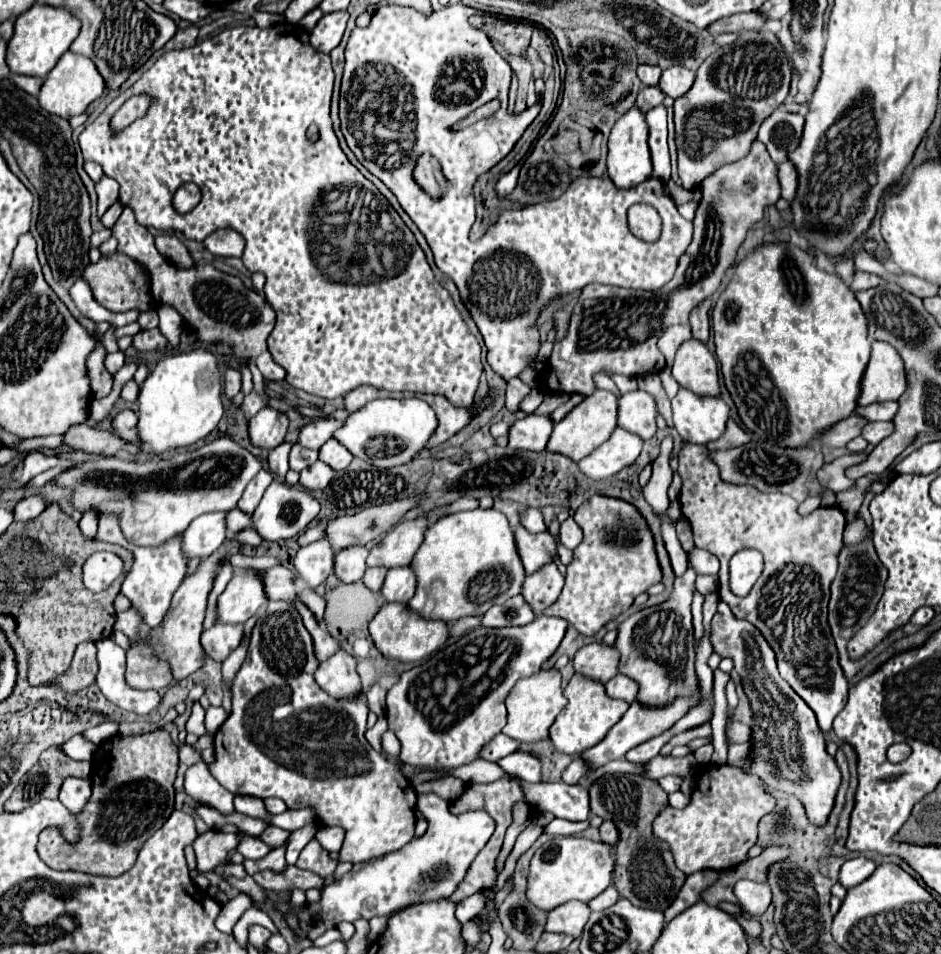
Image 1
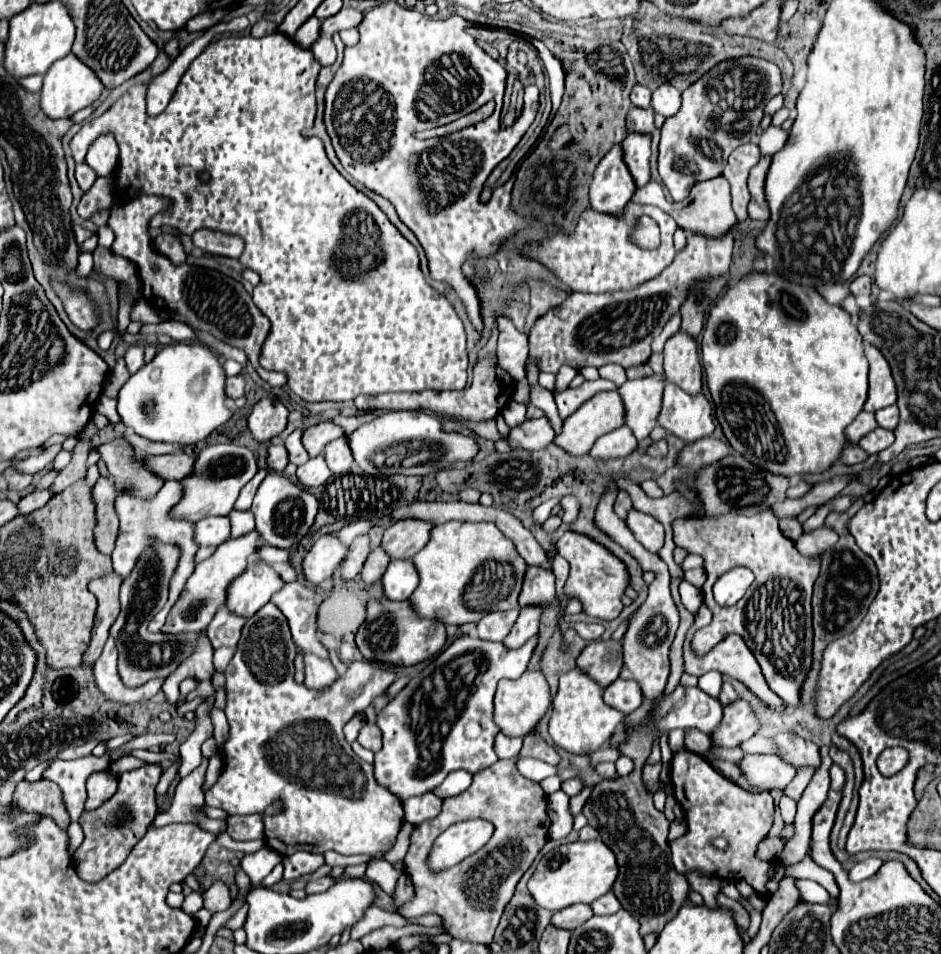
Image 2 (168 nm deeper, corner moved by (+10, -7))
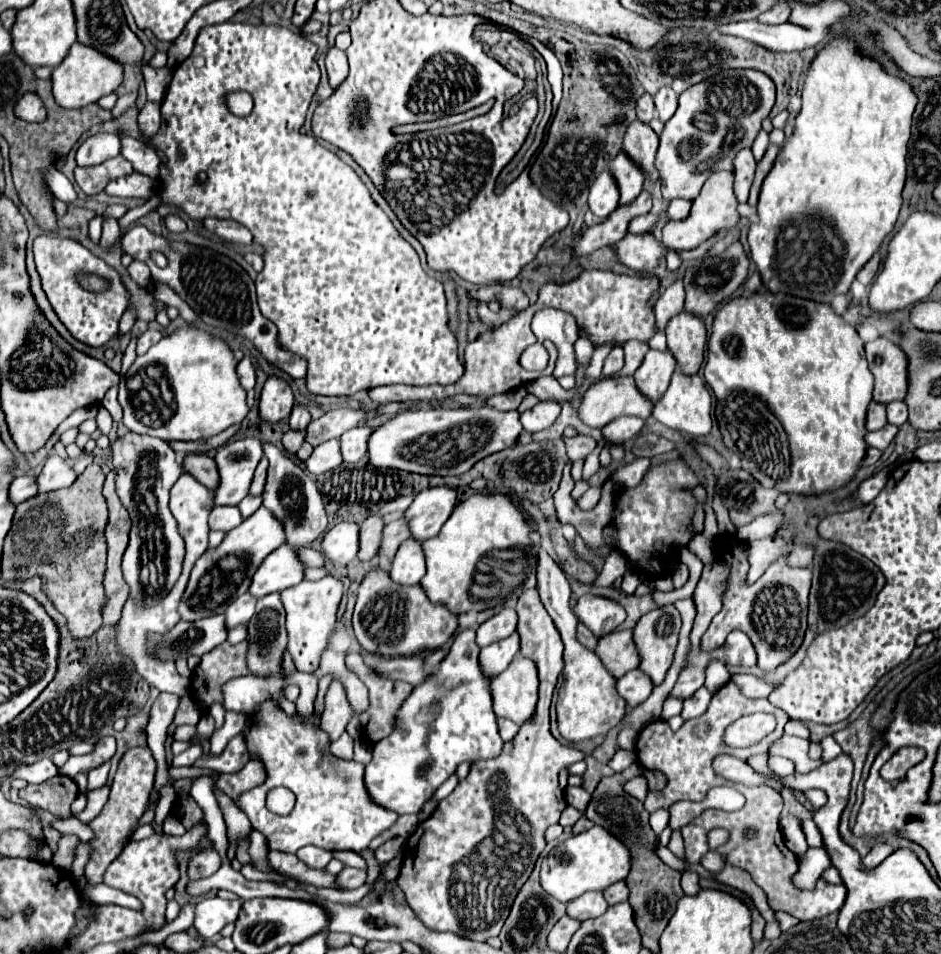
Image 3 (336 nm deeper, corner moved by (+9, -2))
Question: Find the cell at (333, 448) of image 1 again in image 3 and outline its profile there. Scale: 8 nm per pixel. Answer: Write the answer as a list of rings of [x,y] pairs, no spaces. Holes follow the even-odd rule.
[[[361,424],[361,426],[347,430],[341,436],[341,452],[343,452],[345,462],[357,462],[359,458],[367,454],[367,442],[369,442],[371,432],[373,432],[371,426]]]

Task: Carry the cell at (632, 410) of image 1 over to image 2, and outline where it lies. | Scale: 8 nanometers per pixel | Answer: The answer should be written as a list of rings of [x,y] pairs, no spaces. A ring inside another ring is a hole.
[[[650,375],[644,379],[626,381],[618,387],[624,403],[624,425],[632,429],[638,441],[646,439],[656,425],[656,417],[662,405],[664,375]]]

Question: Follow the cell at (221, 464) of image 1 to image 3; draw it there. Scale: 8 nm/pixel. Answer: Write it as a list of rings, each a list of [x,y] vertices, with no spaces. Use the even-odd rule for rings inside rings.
[[[257,438],[233,440],[217,450],[215,462],[221,470],[221,486],[213,492],[215,504],[237,506],[249,494],[253,472],[261,456],[263,448]]]

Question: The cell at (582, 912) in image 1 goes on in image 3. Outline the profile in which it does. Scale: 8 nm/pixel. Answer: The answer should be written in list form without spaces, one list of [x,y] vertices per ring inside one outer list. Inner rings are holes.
[[[585,892],[583,896],[579,896],[567,904],[567,916],[577,918],[581,922],[601,916],[605,910],[607,910],[607,902],[601,892]]]

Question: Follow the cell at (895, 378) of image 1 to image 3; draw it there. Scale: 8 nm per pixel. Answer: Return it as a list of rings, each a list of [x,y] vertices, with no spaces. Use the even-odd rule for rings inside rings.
[[[877,338],[865,344],[869,370],[875,376],[873,400],[889,404],[895,400],[905,400],[907,396],[907,354],[901,346],[887,338]]]

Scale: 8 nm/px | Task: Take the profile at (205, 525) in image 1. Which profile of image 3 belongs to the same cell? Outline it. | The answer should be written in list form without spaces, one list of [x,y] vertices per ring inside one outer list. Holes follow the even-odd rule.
[[[215,506],[209,514],[209,528],[229,532],[241,524],[241,512],[237,506]]]

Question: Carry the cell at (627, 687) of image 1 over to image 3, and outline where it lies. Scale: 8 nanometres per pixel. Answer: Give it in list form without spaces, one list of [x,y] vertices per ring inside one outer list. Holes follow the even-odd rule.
[[[639,668],[627,672],[623,678],[617,680],[617,692],[625,698],[625,702],[631,708],[635,708],[641,702],[645,702],[649,698],[651,690],[653,690],[651,678],[643,670],[639,670]]]

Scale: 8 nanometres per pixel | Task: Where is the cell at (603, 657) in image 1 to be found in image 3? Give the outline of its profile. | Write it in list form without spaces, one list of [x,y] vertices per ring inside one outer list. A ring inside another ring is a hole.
[[[615,630],[607,634],[599,640],[595,652],[615,678],[621,678],[641,662],[641,656],[633,642],[633,630]]]

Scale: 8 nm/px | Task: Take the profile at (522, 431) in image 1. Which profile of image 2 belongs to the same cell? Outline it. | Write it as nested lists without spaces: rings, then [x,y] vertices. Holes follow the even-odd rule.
[[[540,417],[540,419],[532,419],[532,421],[526,419],[518,427],[514,427],[510,431],[510,435],[506,437],[506,441],[512,449],[540,451],[552,443],[554,435],[556,433],[554,433],[550,421],[546,417]]]

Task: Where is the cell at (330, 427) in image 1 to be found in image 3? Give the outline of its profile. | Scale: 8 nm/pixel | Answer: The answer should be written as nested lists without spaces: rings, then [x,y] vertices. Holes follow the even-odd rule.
[[[355,408],[331,410],[307,426],[307,442],[311,446],[319,446],[325,440],[339,438],[343,432],[355,428],[363,420],[365,420],[363,410],[355,410]]]

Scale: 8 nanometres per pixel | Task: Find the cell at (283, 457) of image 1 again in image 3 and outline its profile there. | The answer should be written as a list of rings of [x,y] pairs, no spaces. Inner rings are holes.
[[[289,428],[287,432],[285,432],[285,436],[283,436],[283,446],[285,446],[285,450],[289,452],[289,454],[295,454],[299,448],[301,448],[301,444],[305,442],[305,430],[293,430],[293,428]]]

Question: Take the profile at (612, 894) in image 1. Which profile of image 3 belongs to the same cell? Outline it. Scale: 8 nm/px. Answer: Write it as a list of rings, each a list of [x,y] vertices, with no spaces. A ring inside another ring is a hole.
[[[621,880],[621,882],[617,882],[617,884],[611,884],[609,888],[605,888],[603,890],[603,896],[605,896],[605,900],[607,900],[607,904],[619,904],[619,902],[625,902],[627,898],[629,898],[629,888],[627,888],[627,884]]]

